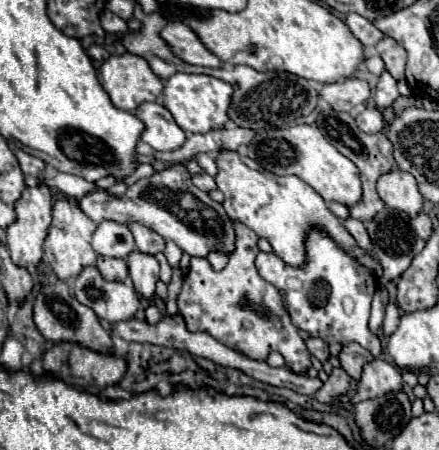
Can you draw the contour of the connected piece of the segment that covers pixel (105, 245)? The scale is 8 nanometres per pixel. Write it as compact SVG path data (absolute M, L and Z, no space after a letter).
M102 221L94 231L92 249L104 257L126 259L134 251L134 237L128 225L116 221Z

